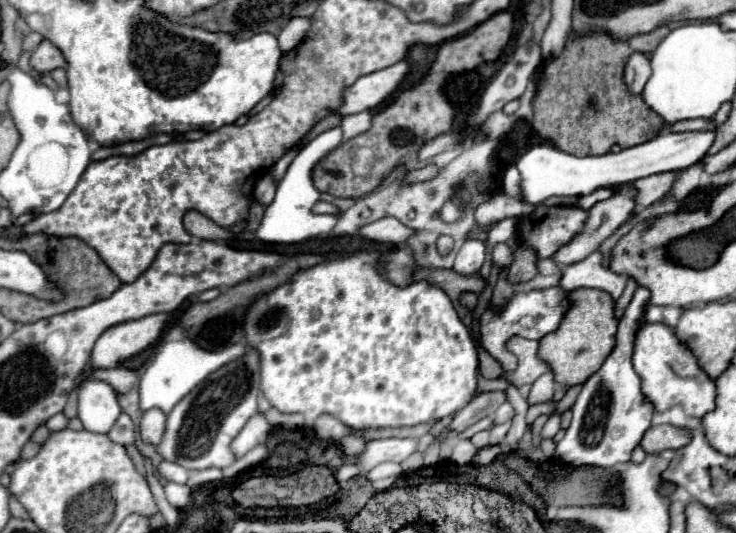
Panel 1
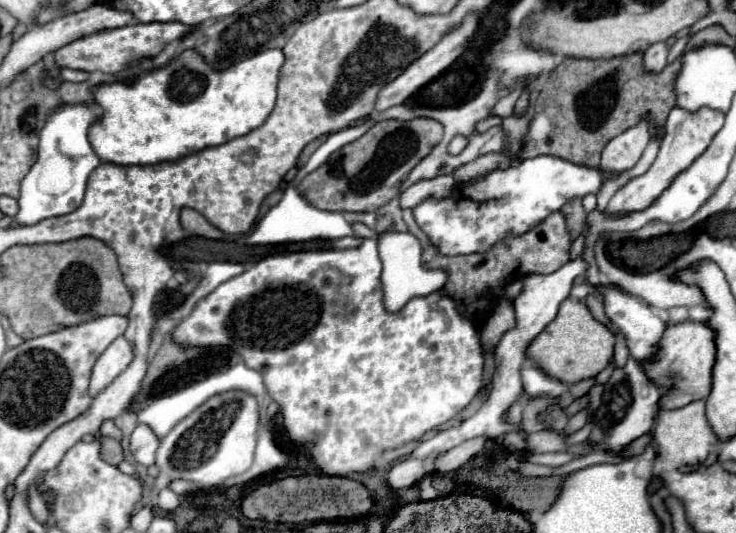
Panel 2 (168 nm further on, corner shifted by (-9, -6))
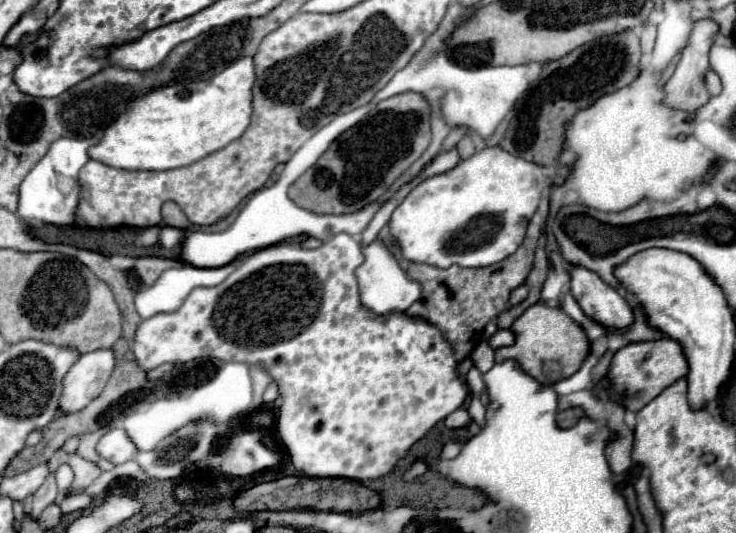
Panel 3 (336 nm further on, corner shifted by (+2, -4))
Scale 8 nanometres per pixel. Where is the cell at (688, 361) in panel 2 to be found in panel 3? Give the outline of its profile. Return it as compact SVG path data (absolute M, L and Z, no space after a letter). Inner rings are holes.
M670 337L642 343L628 343L626 347L616 351L612 365L608 369L608 377L612 379L614 391L620 395L622 405L630 411L640 411L644 405L656 399L666 387L674 385L678 379L686 375L688 375L688 361L684 349L678 341Z

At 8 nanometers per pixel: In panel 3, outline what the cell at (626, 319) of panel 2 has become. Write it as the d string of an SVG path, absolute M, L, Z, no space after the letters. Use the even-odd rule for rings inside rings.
M584 267L572 271L570 293L588 317L608 329L628 329L634 323L634 311L626 297Z

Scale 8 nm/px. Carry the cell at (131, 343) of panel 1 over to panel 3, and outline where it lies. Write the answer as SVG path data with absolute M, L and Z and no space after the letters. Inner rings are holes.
M96 349L84 353L64 377L64 393L60 397L62 413L76 413L100 395L116 365L112 349Z

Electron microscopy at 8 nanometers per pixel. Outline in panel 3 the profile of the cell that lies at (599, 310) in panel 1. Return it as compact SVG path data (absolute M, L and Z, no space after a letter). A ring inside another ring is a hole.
M538 301L528 307L514 321L512 331L516 335L516 343L512 347L496 349L496 361L514 359L532 377L548 375L548 371L558 371L554 375L572 375L582 367L584 359L590 353L590 339L586 331L576 321L572 321L562 311L562 307L550 307L544 301Z

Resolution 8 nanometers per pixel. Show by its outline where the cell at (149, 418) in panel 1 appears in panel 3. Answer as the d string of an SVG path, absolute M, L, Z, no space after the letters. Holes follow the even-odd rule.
M112 429L110 433L106 433L100 439L98 453L100 453L100 457L112 461L114 465L120 465L120 463L126 463L126 461L134 459L138 455L138 447L126 435L124 429Z

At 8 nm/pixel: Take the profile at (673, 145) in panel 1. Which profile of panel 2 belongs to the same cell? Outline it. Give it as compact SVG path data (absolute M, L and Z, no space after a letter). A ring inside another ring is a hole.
M539 155L459 183L449 197L429 197L413 207L413 217L441 255L471 255L475 251L489 251L497 241L503 241L507 233L523 235L531 231L531 227L559 211L569 199L597 193L603 179L611 175L615 173L603 175L599 169L581 167L551 155Z

